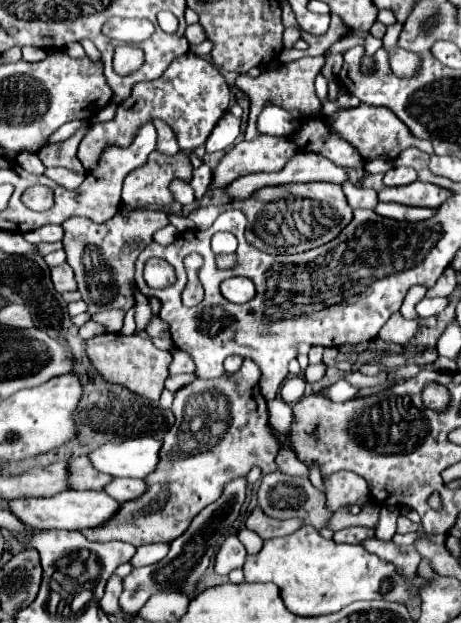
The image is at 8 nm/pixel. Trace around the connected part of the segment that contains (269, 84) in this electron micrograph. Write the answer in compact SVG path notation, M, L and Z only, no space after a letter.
M304 57L304 59L296 59L296 61L290 61L290 63L282 63L280 69L270 69L270 71L264 71L260 73L258 77L250 77L250 75L240 75L236 79L236 87L242 89L248 99L252 101L252 107L250 107L250 119L248 119L248 129L246 129L246 139L256 139L260 137L262 133L258 131L256 127L256 121L258 121L258 115L262 113L262 109L272 103L272 105L278 105L282 109L286 109L288 113L292 113L294 117L298 119L304 119L308 117L310 113L318 111L320 109L320 101L314 93L314 77L322 71L322 57Z

